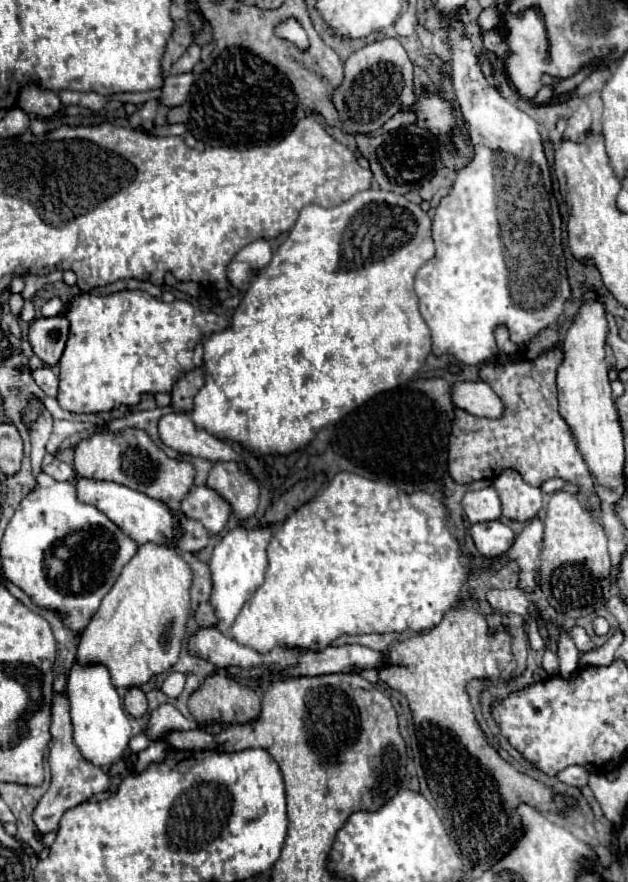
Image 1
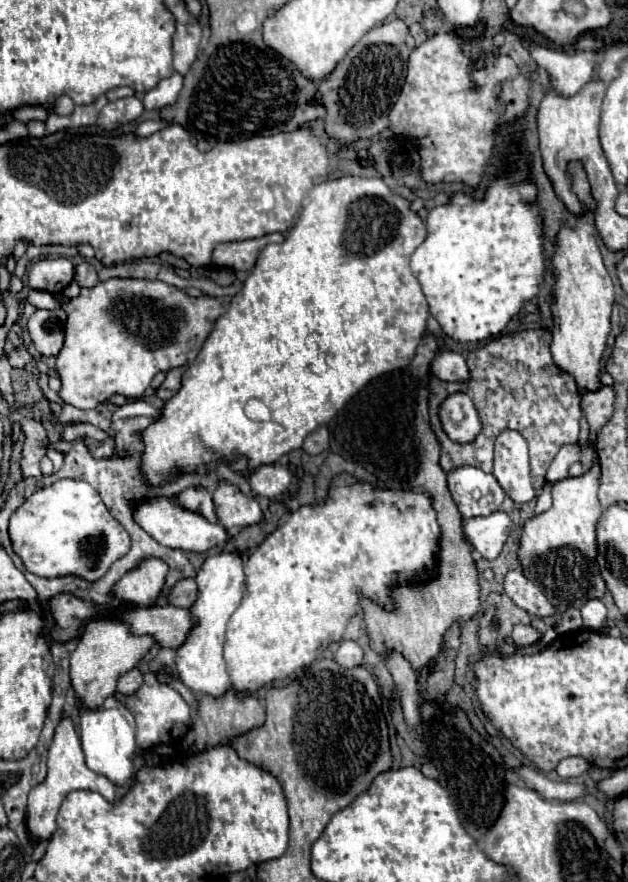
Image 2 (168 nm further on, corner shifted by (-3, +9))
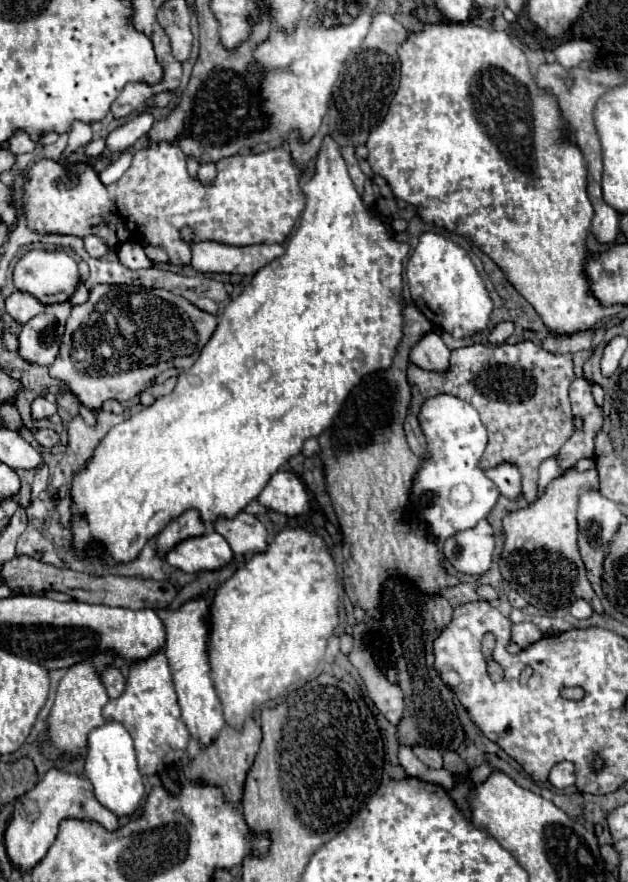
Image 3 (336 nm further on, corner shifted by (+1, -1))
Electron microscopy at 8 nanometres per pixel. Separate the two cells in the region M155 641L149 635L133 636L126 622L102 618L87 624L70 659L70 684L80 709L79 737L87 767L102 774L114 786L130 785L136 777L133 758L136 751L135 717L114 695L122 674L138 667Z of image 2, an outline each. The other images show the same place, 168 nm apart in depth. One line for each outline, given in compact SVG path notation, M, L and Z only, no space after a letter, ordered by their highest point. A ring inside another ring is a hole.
M107 617L89 622L70 659L70 684L77 708L97 709L107 697L115 695L119 678L138 667L138 663L154 643L149 635L133 636L129 625L115 618Z
M114 695L107 697L97 709L80 709L80 742L87 767L102 774L114 786L130 785L136 777L133 758L136 751L135 717Z

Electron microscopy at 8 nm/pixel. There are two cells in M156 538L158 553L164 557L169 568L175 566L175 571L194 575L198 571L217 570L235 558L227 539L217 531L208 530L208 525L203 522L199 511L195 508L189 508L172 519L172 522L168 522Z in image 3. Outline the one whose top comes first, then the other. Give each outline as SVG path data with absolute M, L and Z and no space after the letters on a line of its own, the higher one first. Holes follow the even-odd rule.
M189 508L177 518L172 519L172 522L168 522L161 533L156 535L158 553L164 557L164 554L175 547L176 543L185 538L203 535L207 530L208 525L203 522L199 511Z
M212 529L207 530L203 535L181 540L181 542L176 543L175 547L172 547L171 550L164 554L164 561L169 568L175 566L175 571L182 571L192 575L198 573L198 571L217 570L217 568L225 566L234 558L235 555L227 539Z

